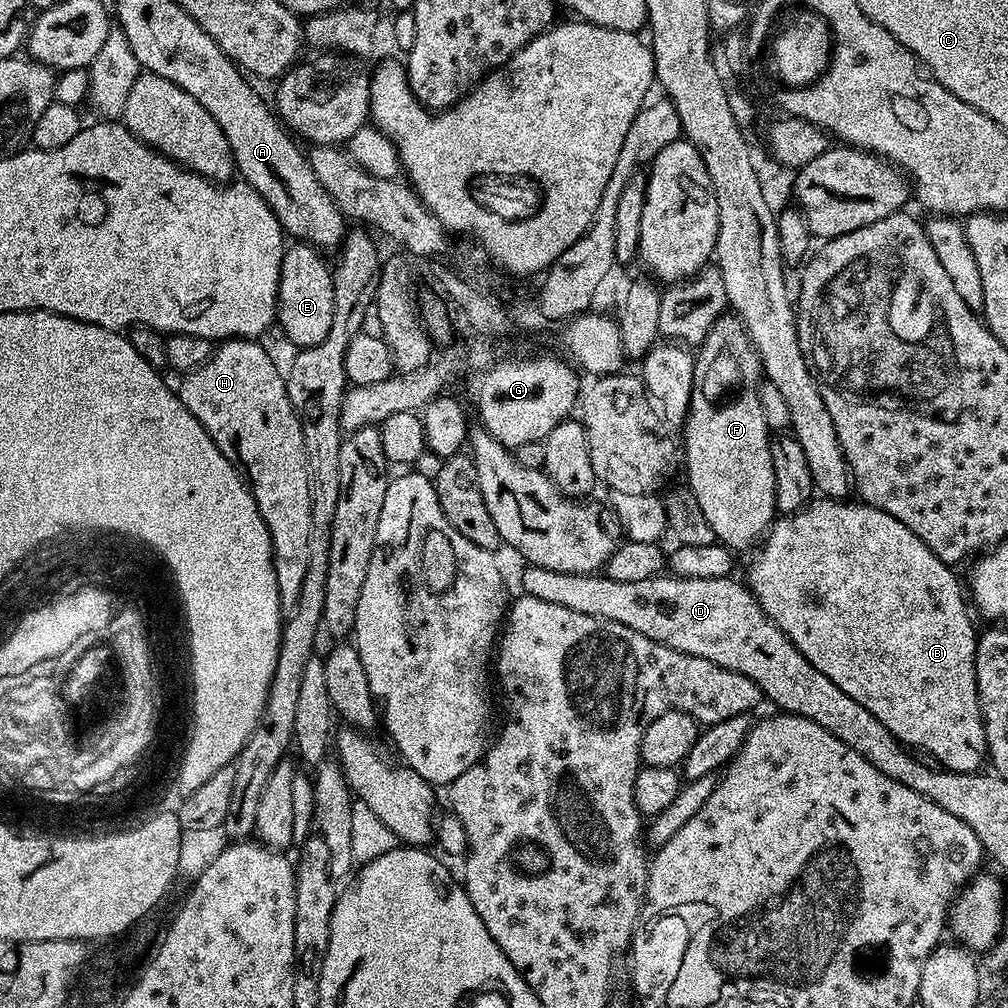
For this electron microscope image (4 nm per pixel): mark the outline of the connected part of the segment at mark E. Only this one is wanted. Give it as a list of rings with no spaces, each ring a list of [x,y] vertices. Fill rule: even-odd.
[[[296,242],[285,247],[280,263],[280,281],[276,291],[276,320],[278,328],[297,349],[318,346],[330,334],[334,322],[334,286],[332,268],[327,265],[321,253],[306,242]],[[320,255],[320,256],[319,256]]]

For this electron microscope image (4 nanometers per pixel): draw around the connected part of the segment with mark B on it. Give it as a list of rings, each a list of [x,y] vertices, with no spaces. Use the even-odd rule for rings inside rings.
[[[816,498],[807,506],[781,515],[768,528],[763,537],[764,545],[757,550],[756,557],[753,558],[752,565],[748,568],[746,587],[765,615],[780,628],[782,634],[786,634],[786,638],[792,640],[796,649],[817,670],[826,674],[826,678],[830,678],[830,682],[834,682],[834,686],[838,686],[843,692],[850,694],[850,698],[854,698],[854,702],[866,706],[866,710],[870,710],[870,714],[874,714],[874,718],[878,718],[878,722],[882,722],[882,726],[886,726],[886,730],[890,730],[890,734],[897,736],[901,744],[911,746],[913,749],[925,748],[933,756],[931,759],[949,772],[975,773],[981,767],[979,764],[985,763],[986,749],[984,746],[984,724],[980,721],[980,703],[976,689],[978,632],[975,632],[970,625],[964,624],[968,620],[969,605],[960,603],[966,600],[965,593],[964,596],[960,593],[960,584],[956,581],[955,574],[944,565],[947,563],[941,557],[933,554],[909,528],[902,526],[902,522],[898,522],[898,518],[863,502],[847,504],[848,502],[844,498]]]

